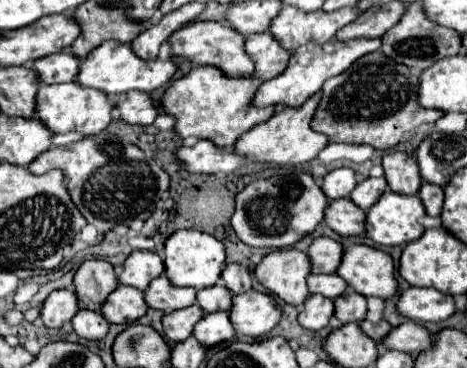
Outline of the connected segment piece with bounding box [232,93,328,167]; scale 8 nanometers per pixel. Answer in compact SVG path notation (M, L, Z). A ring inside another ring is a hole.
M320 93L312 95L304 105L300 105L300 109L278 109L268 121L240 135L232 147L232 153L242 155L254 163L272 163L280 167L312 161L328 145L328 137L320 137L318 133L312 133L312 129L308 129L308 121L312 121L312 109L316 109L316 101L320 101Z

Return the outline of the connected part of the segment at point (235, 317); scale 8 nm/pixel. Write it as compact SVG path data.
M248 291L234 297L230 317L232 323L236 325L238 335L262 337L278 325L282 309L272 295L260 291Z

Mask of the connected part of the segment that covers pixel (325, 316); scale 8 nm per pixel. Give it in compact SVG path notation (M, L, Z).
M312 295L304 303L304 309L300 311L298 321L306 329L320 331L320 329L324 329L324 327L330 325L332 315L334 315L334 301L322 297L322 295Z

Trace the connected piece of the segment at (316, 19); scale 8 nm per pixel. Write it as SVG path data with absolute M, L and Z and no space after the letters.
M282 5L276 19L270 23L270 31L272 37L284 49L294 51L308 41L320 45L332 41L336 31L354 21L356 15L358 15L356 7L338 9L336 13L324 13L324 11L300 13L298 9L288 9L288 5Z

